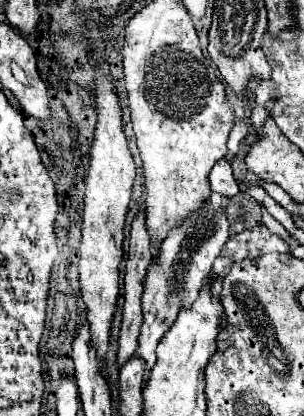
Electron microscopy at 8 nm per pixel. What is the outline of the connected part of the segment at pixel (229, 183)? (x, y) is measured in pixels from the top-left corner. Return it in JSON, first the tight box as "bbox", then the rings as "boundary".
{"bbox":[210,158,240,198],"boundary":[[[222,158],[216,162],[216,166],[212,168],[210,172],[210,186],[212,186],[212,192],[220,194],[220,196],[226,196],[226,198],[232,198],[236,196],[240,190],[238,190],[238,184],[232,176],[232,166]]]}

